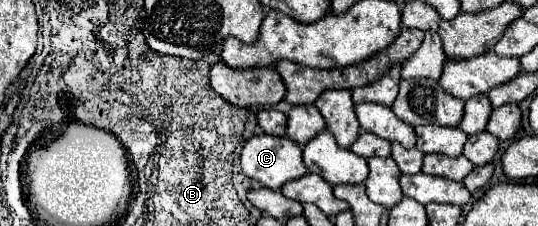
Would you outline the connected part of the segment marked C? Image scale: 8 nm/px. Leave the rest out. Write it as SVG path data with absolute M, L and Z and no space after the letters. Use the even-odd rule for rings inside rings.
M253 135L241 151L241 169L247 177L259 181L263 187L269 189L281 189L283 183L303 177L307 173L305 165L303 165L303 157L301 157L301 147L287 139L287 137L273 137L273 135Z

